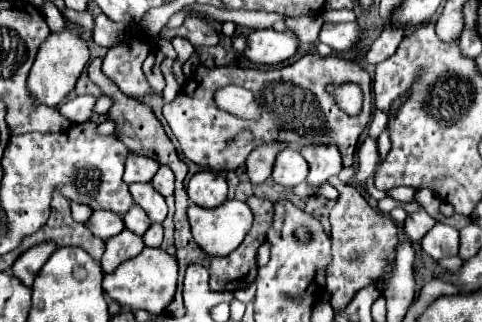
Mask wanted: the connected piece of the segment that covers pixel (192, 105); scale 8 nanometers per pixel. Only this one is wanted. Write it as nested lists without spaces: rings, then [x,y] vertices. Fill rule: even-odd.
[[[304,55],[302,59],[298,59],[292,65],[274,67],[274,69],[254,69],[254,67],[238,67],[238,65],[226,65],[226,67],[198,65],[196,73],[190,75],[186,79],[186,83],[182,85],[182,91],[178,93],[178,97],[170,105],[164,105],[164,117],[166,117],[172,133],[176,135],[184,155],[190,161],[194,161],[196,165],[200,165],[204,169],[212,169],[212,171],[234,171],[244,165],[246,157],[250,155],[250,151],[254,147],[272,143],[272,141],[286,143],[286,145],[300,145],[300,147],[302,147],[302,143],[332,143],[340,149],[344,165],[352,165],[358,137],[364,131],[364,127],[368,125],[372,111],[374,111],[374,95],[372,95],[370,73],[364,67],[360,67],[356,61],[350,61],[350,59],[344,59],[338,55],[336,57],[334,55],[328,55],[328,57]],[[338,79],[354,81],[364,91],[364,109],[360,115],[350,117],[346,113],[342,113],[336,107],[336,101],[326,93],[326,85],[338,83]],[[226,85],[240,85],[240,87],[246,87],[248,91],[252,91],[256,101],[260,103],[262,117],[258,121],[242,121],[240,117],[234,117],[232,113],[218,109],[214,103],[214,93],[218,87],[226,87]]]

